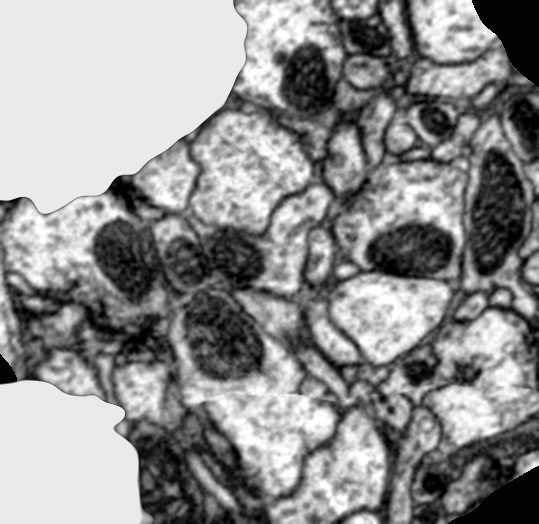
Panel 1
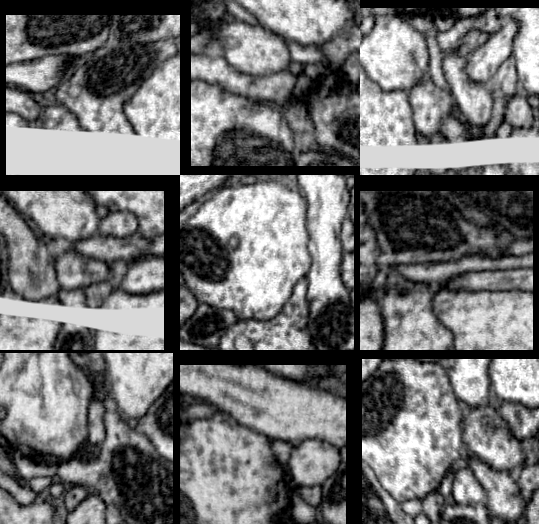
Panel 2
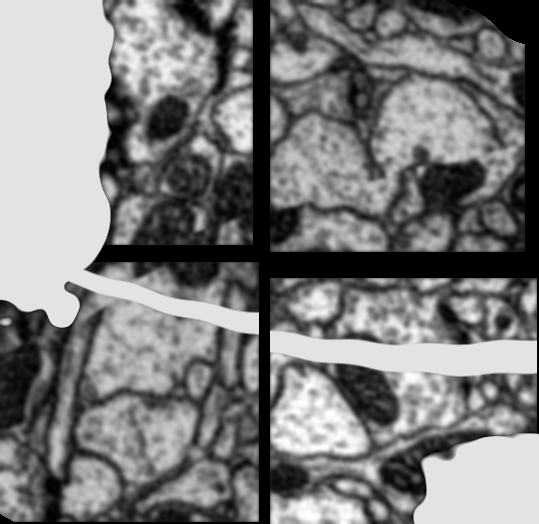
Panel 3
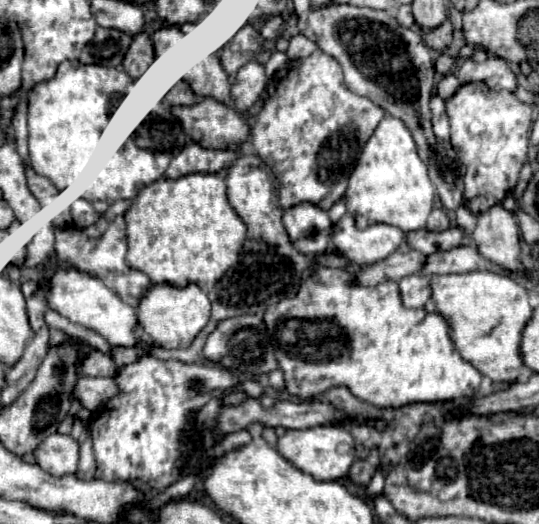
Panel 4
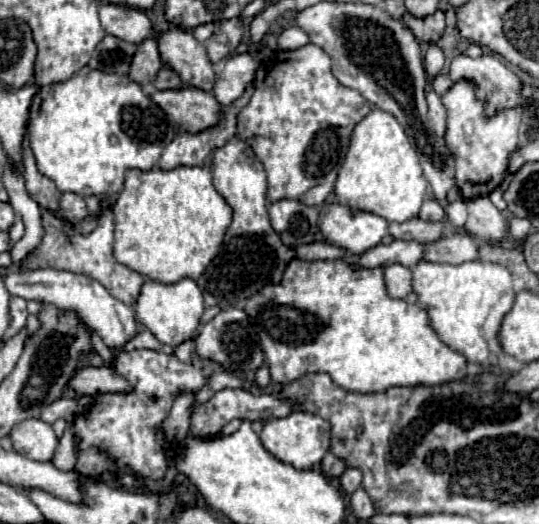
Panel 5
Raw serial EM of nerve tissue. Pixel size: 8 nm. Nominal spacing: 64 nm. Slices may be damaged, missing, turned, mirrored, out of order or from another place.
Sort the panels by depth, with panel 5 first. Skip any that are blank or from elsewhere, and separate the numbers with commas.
5, 4, 3, 2, 1

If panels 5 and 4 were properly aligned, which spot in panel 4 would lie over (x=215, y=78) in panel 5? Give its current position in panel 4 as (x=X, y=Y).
(x=227, y=87)

